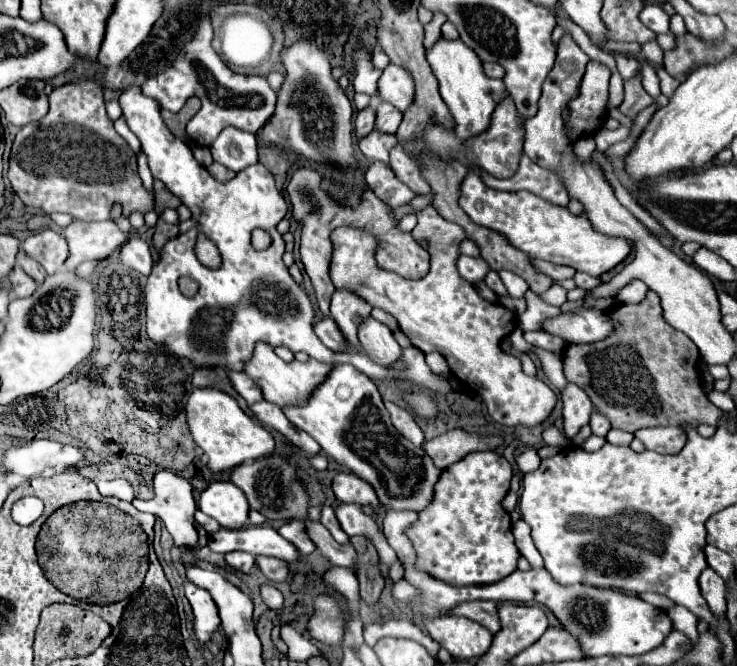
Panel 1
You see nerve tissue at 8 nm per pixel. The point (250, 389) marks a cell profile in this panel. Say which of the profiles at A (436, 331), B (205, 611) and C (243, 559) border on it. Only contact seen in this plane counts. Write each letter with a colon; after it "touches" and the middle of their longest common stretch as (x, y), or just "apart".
A: apart
B: apart
C: apart

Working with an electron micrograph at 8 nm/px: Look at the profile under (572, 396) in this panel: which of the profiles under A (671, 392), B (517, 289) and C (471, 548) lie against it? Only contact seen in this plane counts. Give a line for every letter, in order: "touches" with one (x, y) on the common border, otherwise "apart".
A: touches (585, 392)
B: apart
C: apart

